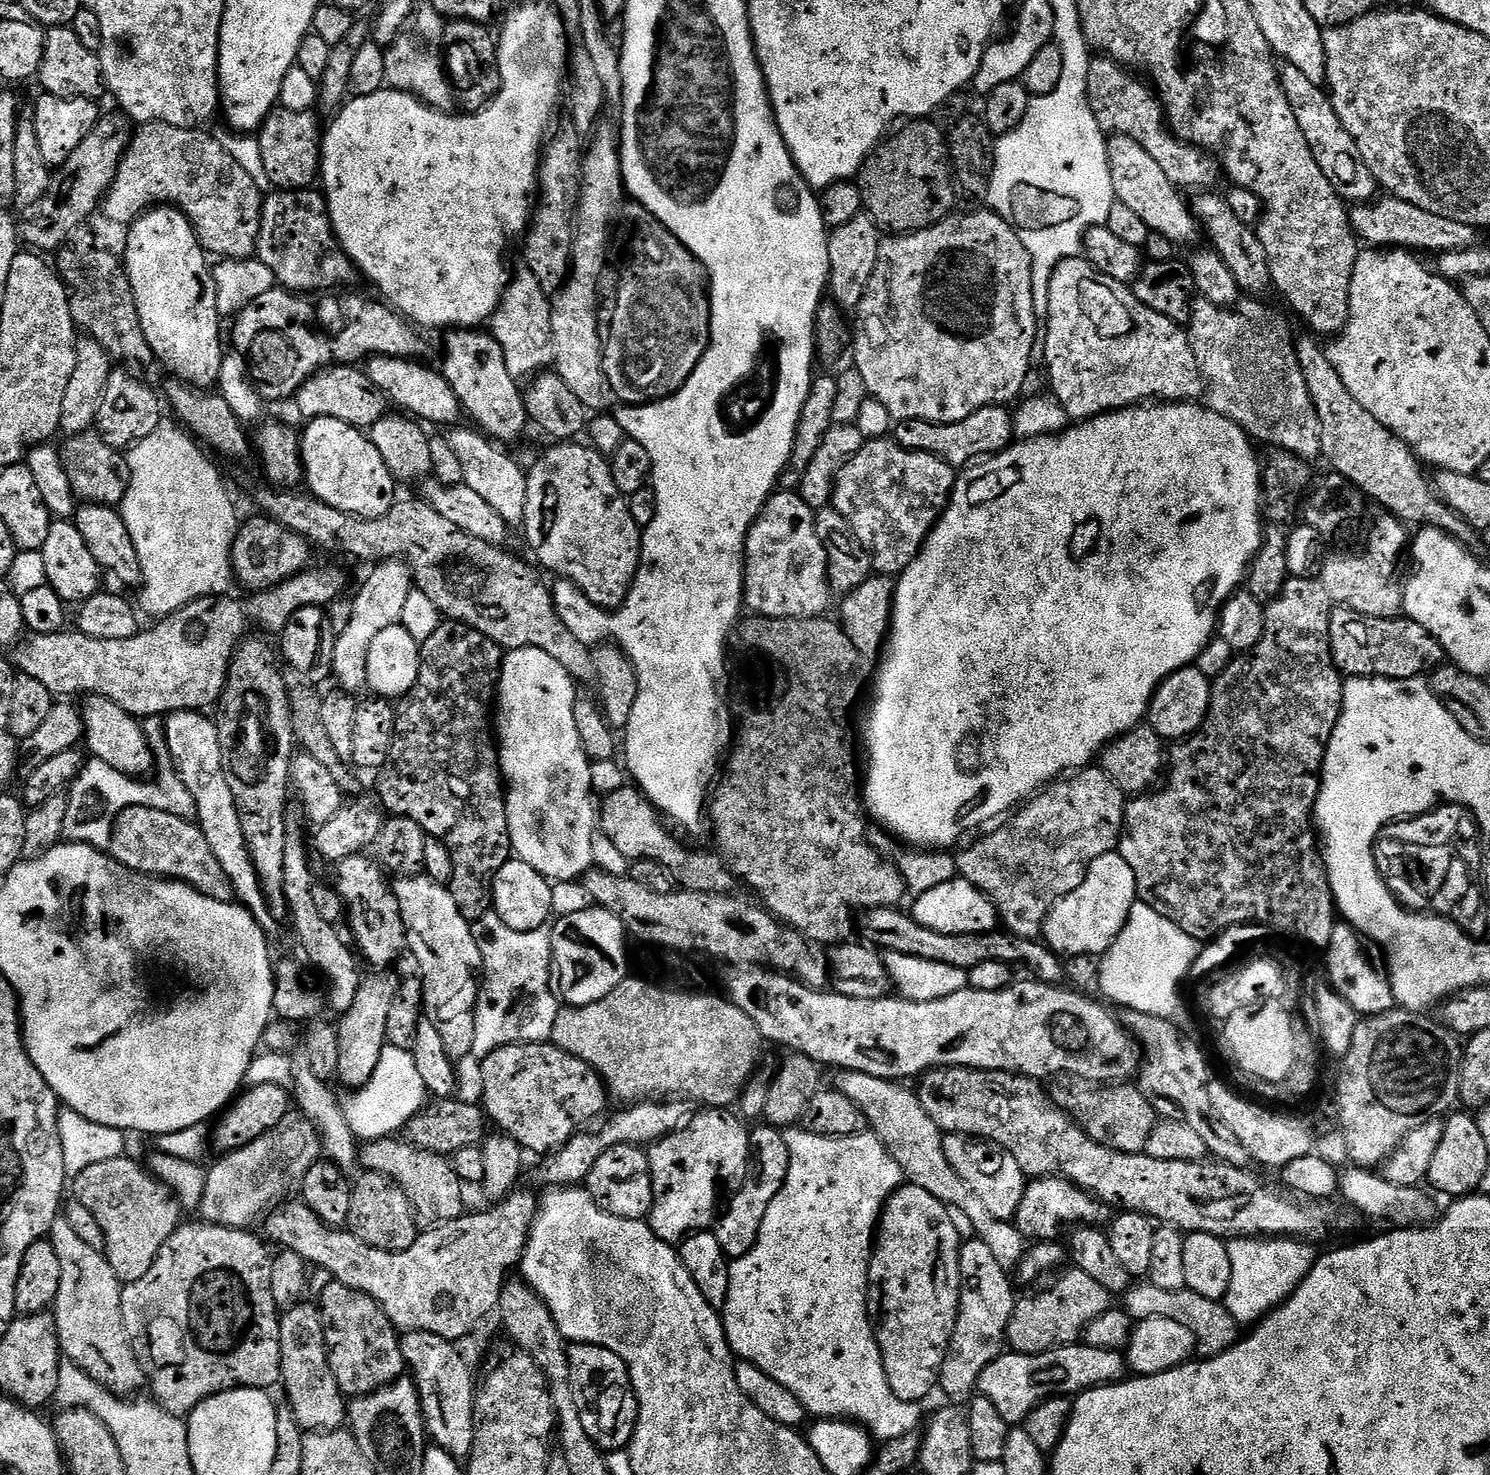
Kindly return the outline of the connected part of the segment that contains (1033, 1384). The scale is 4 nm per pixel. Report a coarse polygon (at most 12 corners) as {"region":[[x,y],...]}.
{"region":[[1068,1344],[1005,1351],[979,1395],[1010,1426],[1050,1396],[1123,1381],[1120,1352]]}

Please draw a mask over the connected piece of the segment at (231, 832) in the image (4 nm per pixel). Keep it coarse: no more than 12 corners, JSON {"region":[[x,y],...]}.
{"region":[[174,712],[163,721],[171,767],[194,798],[235,899],[270,908],[248,853],[222,766],[215,719]]}

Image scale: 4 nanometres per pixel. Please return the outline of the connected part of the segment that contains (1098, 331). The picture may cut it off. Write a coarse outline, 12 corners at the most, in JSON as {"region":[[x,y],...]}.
{"region":[[1087,258],[1048,287],[1069,421],[1196,402],[1187,331]]}

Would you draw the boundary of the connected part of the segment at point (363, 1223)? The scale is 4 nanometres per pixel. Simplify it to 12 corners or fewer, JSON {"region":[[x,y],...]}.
{"region":[[365,1171],[352,1186],[347,1231],[378,1250],[414,1246],[404,1191]]}

